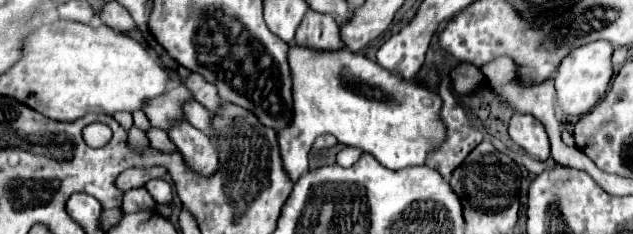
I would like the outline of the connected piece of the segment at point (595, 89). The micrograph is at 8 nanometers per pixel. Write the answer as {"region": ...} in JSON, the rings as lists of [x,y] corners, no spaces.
{"region":[[[599,40],[599,42],[591,42],[575,48],[571,56],[567,56],[559,64],[557,76],[555,76],[555,90],[557,90],[557,104],[565,114],[571,114],[571,116],[587,114],[603,98],[603,94],[607,92],[609,80],[613,76],[611,54],[613,54],[613,46],[605,40]]]}

